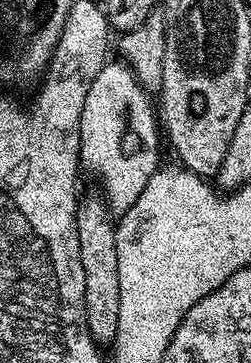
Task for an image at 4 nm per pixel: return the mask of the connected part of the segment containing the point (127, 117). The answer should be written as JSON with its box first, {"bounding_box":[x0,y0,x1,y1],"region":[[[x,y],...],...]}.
{"bounding_box":[80,59,164,215],"region":[[[118,59],[107,60],[106,65],[92,79],[92,87],[88,87],[88,95],[84,98],[84,112],[80,114],[80,159],[81,168],[86,169],[102,184],[100,190],[104,204],[111,214],[121,215],[140,199],[144,187],[148,187],[148,179],[159,169],[158,156],[164,149],[164,137],[160,132],[160,117],[156,105],[150,102],[151,94],[142,88],[129,65]]]}

